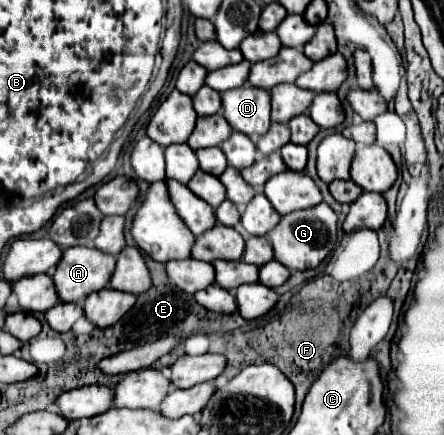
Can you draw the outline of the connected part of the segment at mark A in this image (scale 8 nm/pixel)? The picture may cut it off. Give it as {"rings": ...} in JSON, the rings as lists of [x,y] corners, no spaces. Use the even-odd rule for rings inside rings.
{"rings":[[[69,247],[55,267],[53,283],[61,301],[83,301],[89,293],[99,291],[111,279],[115,257],[91,247]]]}

